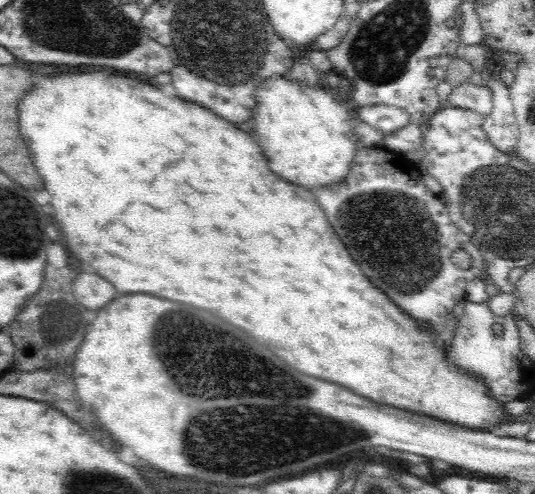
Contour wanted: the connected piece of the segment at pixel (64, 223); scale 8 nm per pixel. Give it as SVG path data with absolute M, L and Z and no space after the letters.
M70 71L48 74L42 81L33 84L25 95L18 99L16 114L20 138L26 145L26 149L30 151L31 163L36 172L41 175L45 191L49 191L51 195L49 205L55 207L53 219L55 223L61 223L59 231L63 233L62 237L69 239L65 243L63 239L59 240L59 243L67 245L67 251L75 255L79 263L91 265L97 275L115 287L117 293L151 293L151 295L159 295L161 299L191 303L199 309L213 311L217 317L227 319L235 327L251 333L255 341L265 345L277 357L285 359L297 371L305 375L319 375L319 379L333 381L341 386L345 385L357 395L373 400L373 402L433 416L467 428L493 431L493 423L504 421L503 416L507 413L501 411L501 403L497 403L486 393L484 383L468 377L458 367L451 373L447 365L456 366L451 364L451 359L444 356L443 343L435 338L435 334L419 326L414 319L407 317L389 299L385 299L381 291L375 291L375 287L361 275L357 265L347 255L343 243L337 239L337 235L329 227L325 214L317 205L318 200L314 193L309 190L305 191L301 187L293 189L290 183L277 179L269 171L265 156L253 133L243 133L235 129L229 121L221 119L217 113L205 107L199 107L196 103L183 101L183 98L178 95L165 97L157 87L151 87L137 79L123 77L111 71L91 71L91 73Z

